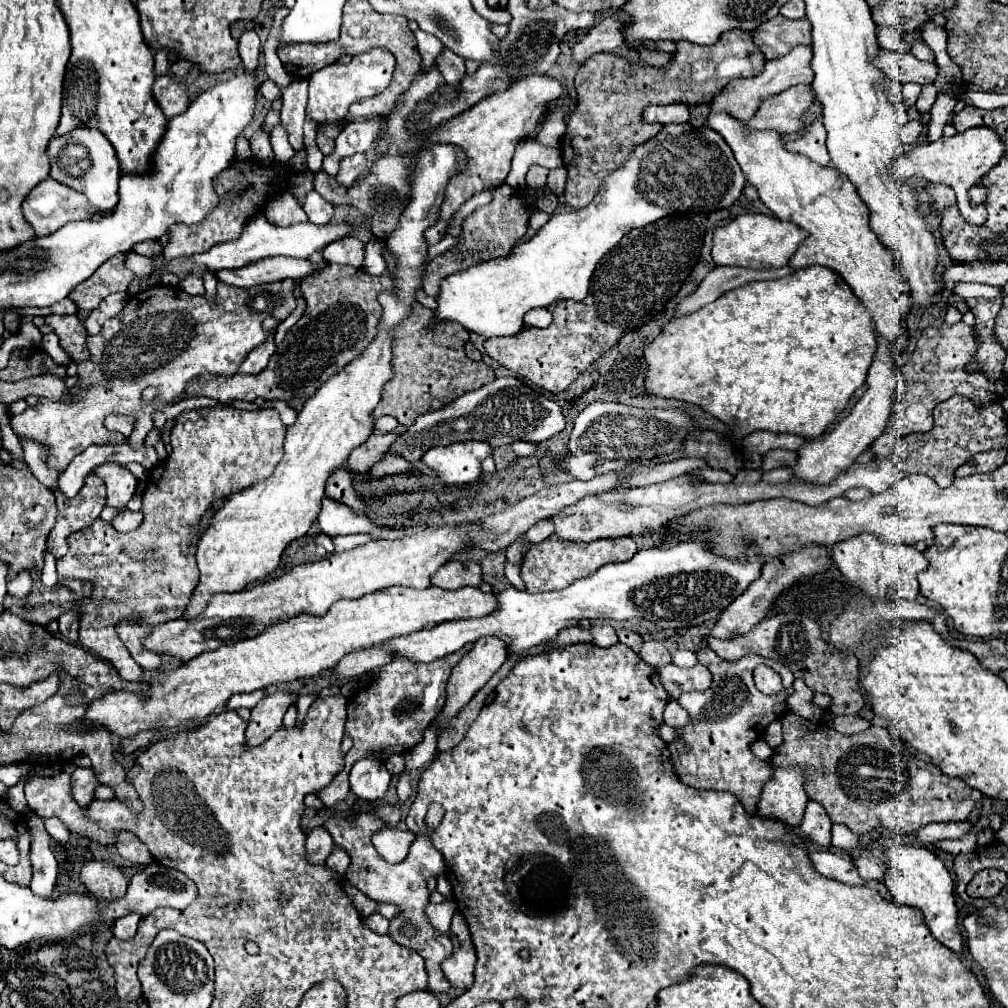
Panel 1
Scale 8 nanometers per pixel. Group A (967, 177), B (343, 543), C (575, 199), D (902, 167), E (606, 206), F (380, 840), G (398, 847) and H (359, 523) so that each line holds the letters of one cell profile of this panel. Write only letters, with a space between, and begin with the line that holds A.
A D
B
C
E
F G
H

